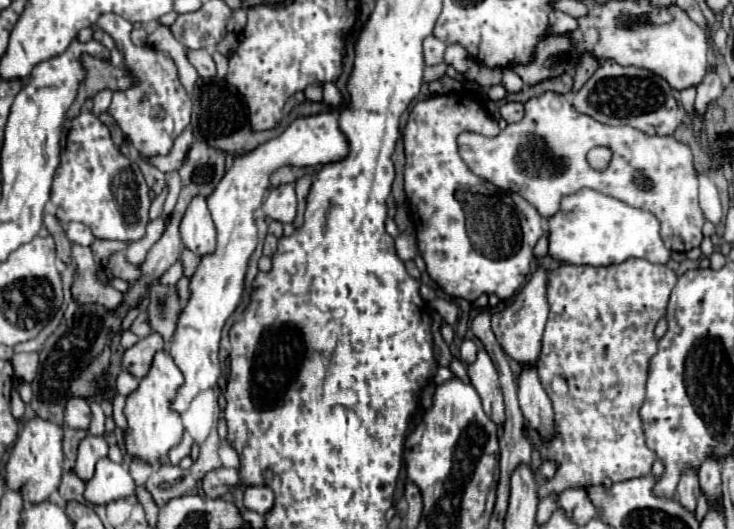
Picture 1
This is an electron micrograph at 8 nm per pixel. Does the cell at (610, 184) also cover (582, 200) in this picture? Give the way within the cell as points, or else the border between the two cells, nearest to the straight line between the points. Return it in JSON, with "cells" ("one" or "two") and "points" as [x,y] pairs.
{"cells":"two","points":[[557,212],[561,199],[565,195],[576,193],[584,188],[594,189],[599,193],[615,197],[615,199],[619,199],[619,201],[629,205]]}

